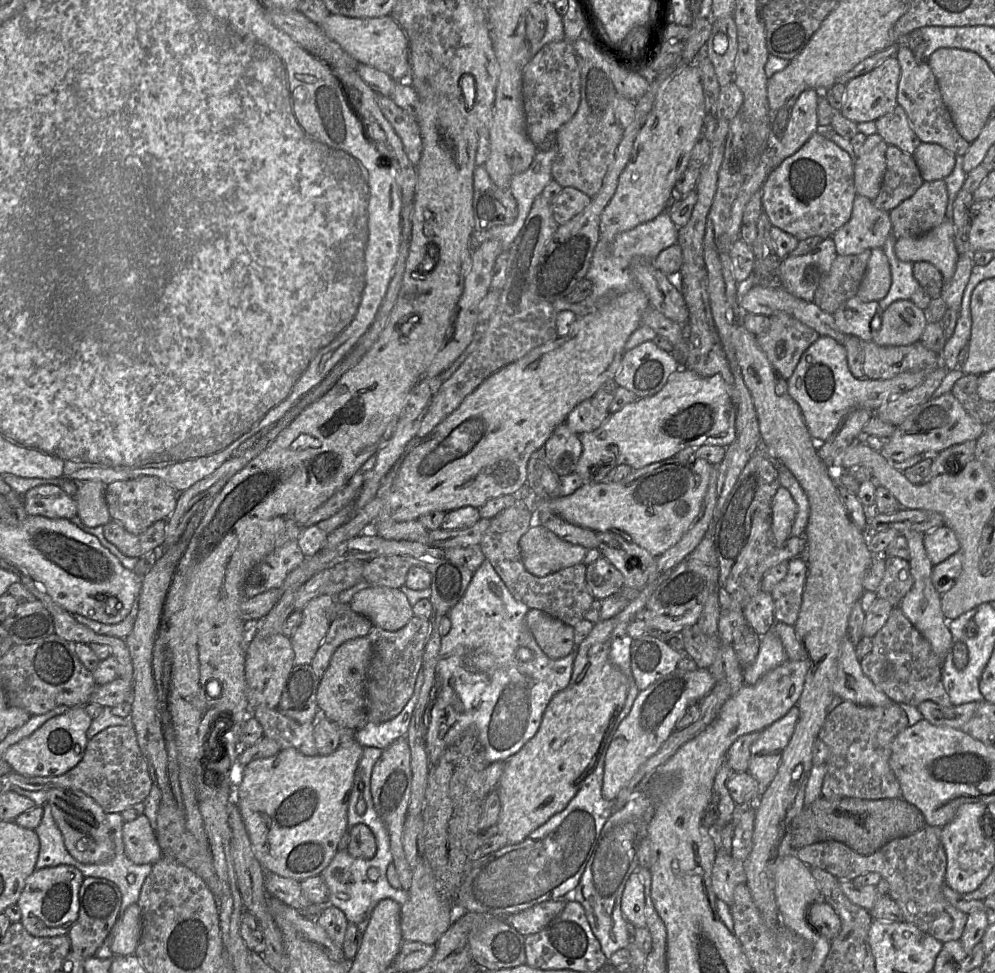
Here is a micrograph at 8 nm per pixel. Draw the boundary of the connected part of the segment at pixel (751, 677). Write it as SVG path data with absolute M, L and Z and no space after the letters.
M770 629L767 633L760 637L758 653L753 663L749 665L743 672L744 684L755 684L763 675L786 660L787 656L781 639Z

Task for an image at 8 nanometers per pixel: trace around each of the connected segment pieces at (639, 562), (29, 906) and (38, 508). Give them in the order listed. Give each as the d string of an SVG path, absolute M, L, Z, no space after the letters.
M596 532L601 556L622 574L626 588L642 590L659 578L656 559L647 550L616 532Z
M70 865L36 869L30 874L16 902L25 929L36 937L67 935L78 917L79 889L84 878L80 870Z
M40 485L22 496L28 516L43 516L49 519L71 519L77 515L77 505L58 486Z

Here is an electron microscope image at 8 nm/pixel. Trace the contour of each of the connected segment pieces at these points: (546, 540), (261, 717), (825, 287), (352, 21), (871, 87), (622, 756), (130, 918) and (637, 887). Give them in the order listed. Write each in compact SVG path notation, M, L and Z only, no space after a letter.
M539 524L522 535L519 547L524 567L537 577L580 564L587 553L583 546L566 542Z
M265 706L253 708L252 715L260 722L264 735L275 740L281 749L295 748L306 756L315 756L318 754L312 723L299 723L285 716L278 708L268 708Z
M870 249L855 255L837 255L815 292L814 303L824 312L834 314L846 301L855 297L870 256Z
M330 14L322 21L320 27L358 63L383 71L396 81L408 79L410 73L409 40L392 16L352 18Z
M896 56L884 60L870 72L855 77L845 85L843 104L840 113L847 119L858 123L876 121L891 112L897 104L900 79L900 65Z
M676 668L639 692L628 716L617 724L604 755L602 795L605 799L616 800L641 765L653 756L673 733L676 723L684 716L687 708L700 703L715 684L716 680L708 669L682 671Z
M137 903L125 910L111 928L110 950L115 956L133 955L141 934L141 911Z
M636 871L630 875L625 885L621 911L632 929L646 927L644 885Z

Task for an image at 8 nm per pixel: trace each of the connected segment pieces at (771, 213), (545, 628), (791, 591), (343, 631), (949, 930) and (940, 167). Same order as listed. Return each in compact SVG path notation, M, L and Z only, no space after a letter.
M815 132L793 155L772 169L760 193L771 225L799 241L813 236L829 238L851 217L856 190L854 164L849 154Z
M529 609L525 623L538 646L550 659L575 651L574 628L538 609Z
M803 557L788 561L787 574L771 591L773 615L776 622L794 626L802 602L802 594L807 575L807 565Z
M356 612L344 613L331 620L328 631L317 649L311 667L320 679L327 670L335 650L344 642L367 636L373 623Z
M925 826L923 829L910 836L889 841L870 855L861 855L846 844L835 840L820 841L798 848L793 851L793 854L810 868L823 869L839 880L852 881L856 877L870 872L880 874L881 878L888 882L888 895L901 909L903 921L914 924L924 933L945 943L961 938L968 916L966 913L951 905L942 893L942 886L945 883L947 856L941 841L941 828L942 827Z
M921 143L912 155L925 182L943 180L956 164L953 152L936 143Z

